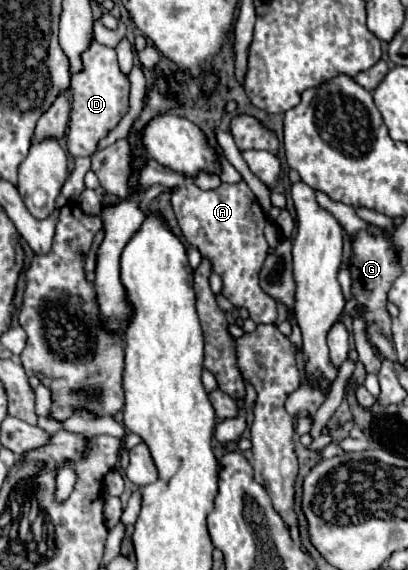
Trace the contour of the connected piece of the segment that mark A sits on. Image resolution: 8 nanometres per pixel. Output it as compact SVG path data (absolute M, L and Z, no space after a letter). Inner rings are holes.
M147 160L139 178L141 190L163 184L175 188L173 192L173 210L177 222L183 230L185 242L201 252L205 260L211 262L211 270L221 276L223 290L221 294L235 306L247 308L249 318L255 324L275 322L277 320L277 302L267 296L259 286L259 270L267 258L267 240L263 236L263 228L267 224L265 212L259 206L255 194L249 190L245 182L239 184L221 184L215 190L199 190L193 184L193 178L181 176L171 168L163 168L155 160Z

